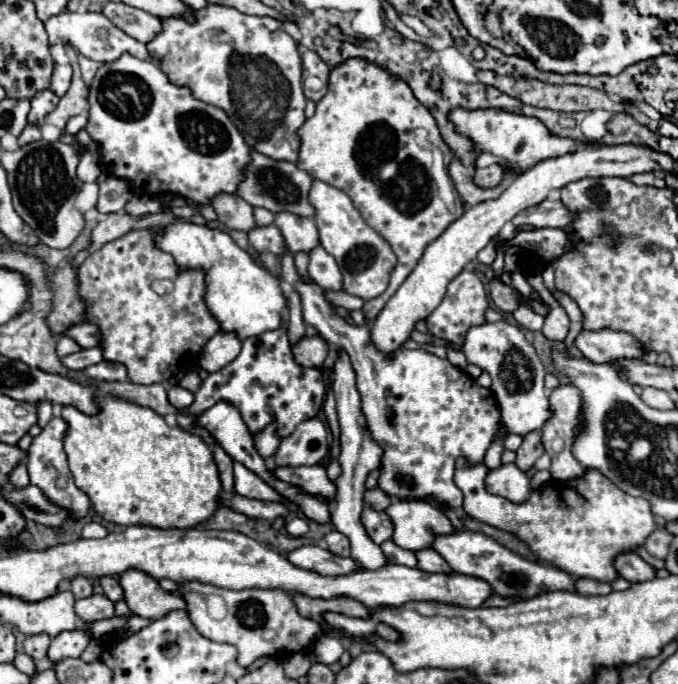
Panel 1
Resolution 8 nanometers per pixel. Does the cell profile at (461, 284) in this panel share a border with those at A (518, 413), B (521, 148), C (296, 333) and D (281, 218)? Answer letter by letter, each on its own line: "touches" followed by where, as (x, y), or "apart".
A: touches (469, 329)
B: apart
C: apart
D: apart

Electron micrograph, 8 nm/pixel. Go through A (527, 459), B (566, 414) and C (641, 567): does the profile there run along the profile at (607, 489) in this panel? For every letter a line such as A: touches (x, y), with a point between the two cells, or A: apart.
A: apart
B: touches (570, 478)
C: touches (615, 556)

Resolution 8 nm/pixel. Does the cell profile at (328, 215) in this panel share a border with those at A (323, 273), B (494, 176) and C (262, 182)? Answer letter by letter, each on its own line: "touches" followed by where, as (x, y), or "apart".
A: touches (335, 262)
B: apart
C: touches (309, 201)

